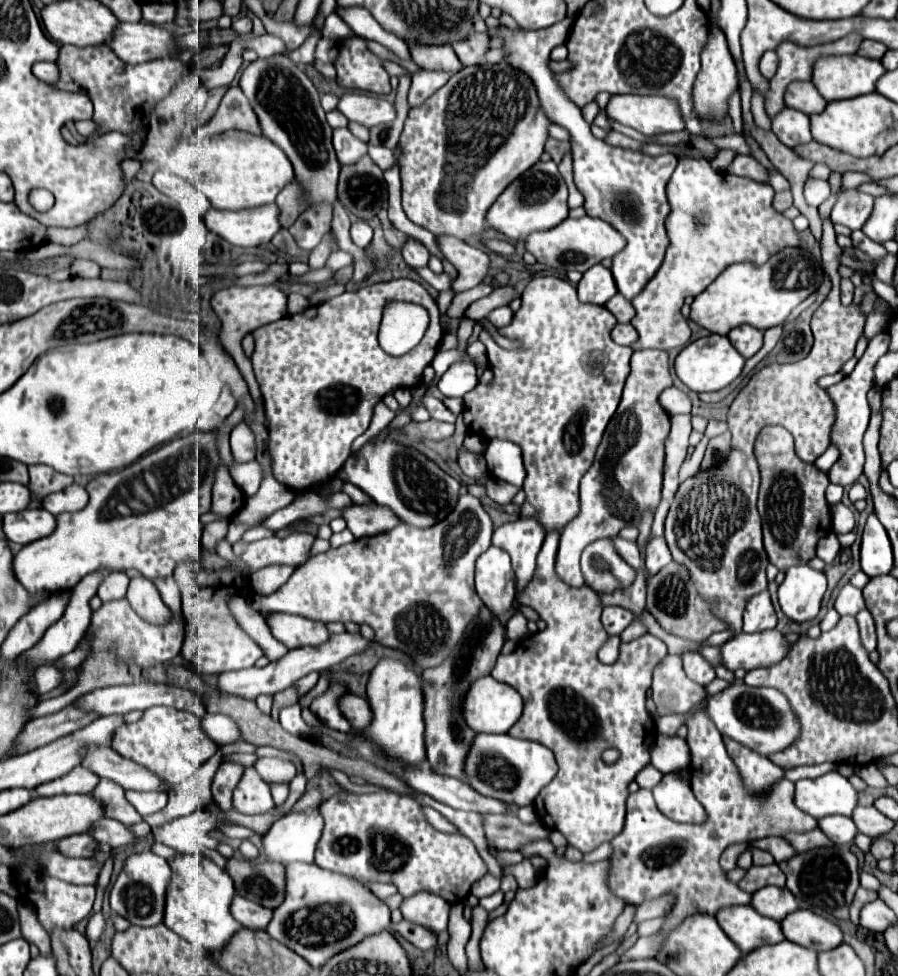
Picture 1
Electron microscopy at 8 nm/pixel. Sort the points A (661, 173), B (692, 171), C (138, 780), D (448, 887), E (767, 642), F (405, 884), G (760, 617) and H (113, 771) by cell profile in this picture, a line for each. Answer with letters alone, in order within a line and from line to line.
A
B
C H
D F
E
G

